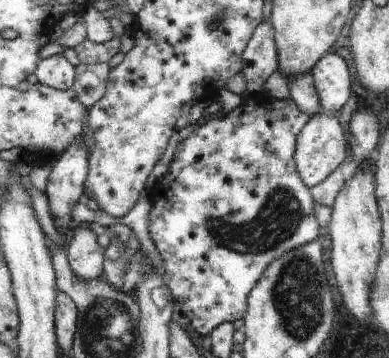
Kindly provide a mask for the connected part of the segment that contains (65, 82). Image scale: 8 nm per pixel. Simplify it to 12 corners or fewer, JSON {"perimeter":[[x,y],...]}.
{"perimeter":[[62,53],[38,61],[38,83],[68,90],[76,67]]}

